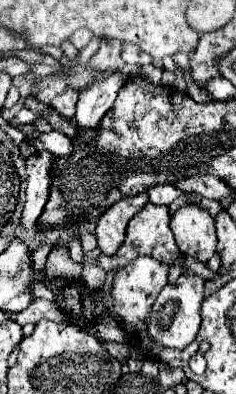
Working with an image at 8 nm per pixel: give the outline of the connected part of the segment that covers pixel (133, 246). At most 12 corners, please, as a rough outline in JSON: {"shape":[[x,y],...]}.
{"shape":[[147,202],[129,222],[115,256],[99,256],[101,270],[137,256],[173,264],[179,248],[169,208]]}

